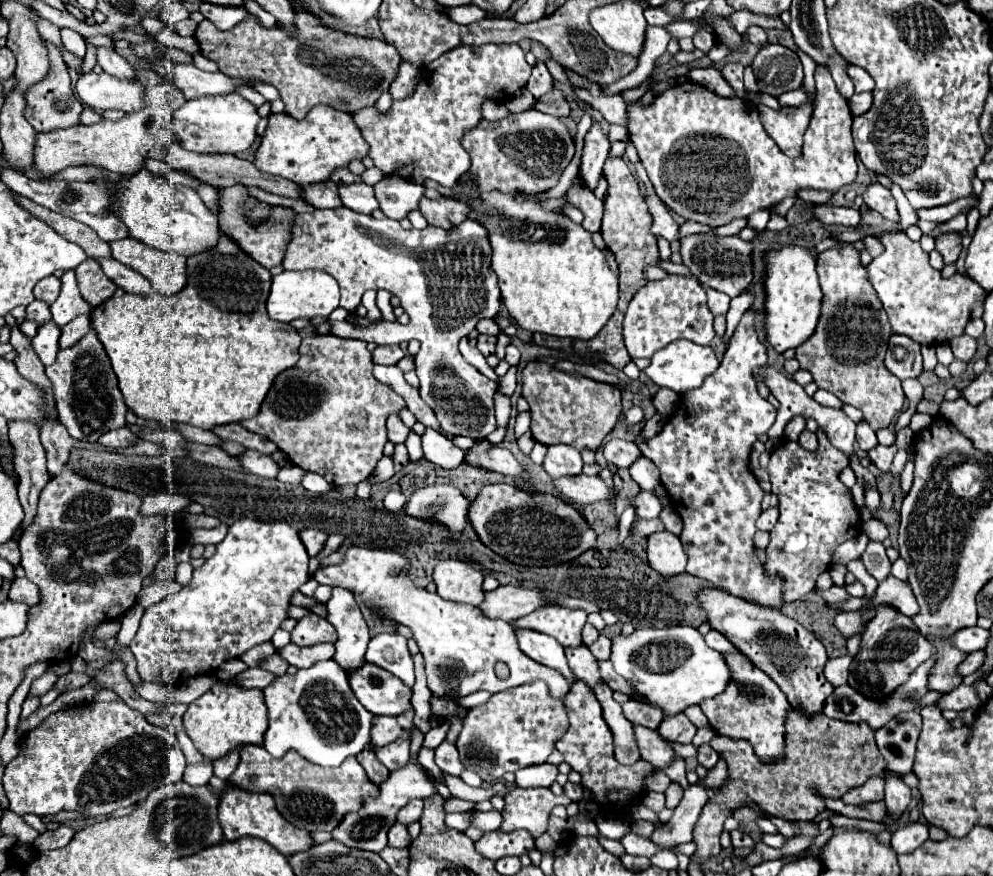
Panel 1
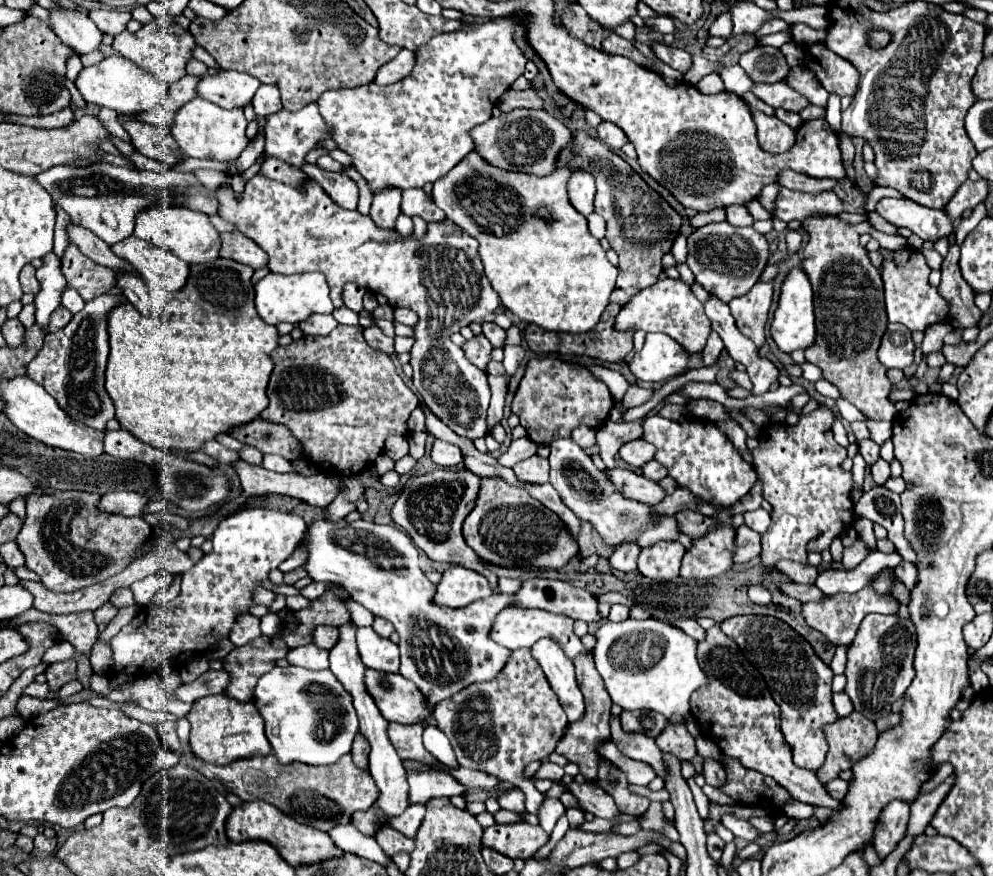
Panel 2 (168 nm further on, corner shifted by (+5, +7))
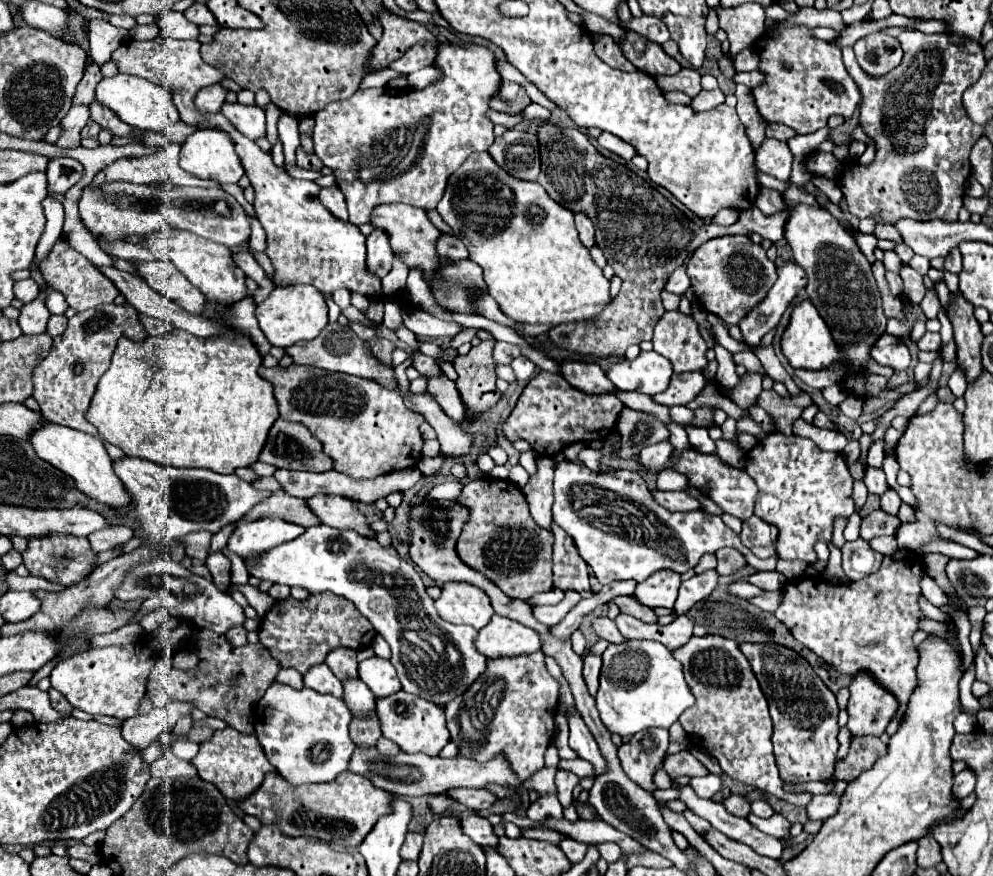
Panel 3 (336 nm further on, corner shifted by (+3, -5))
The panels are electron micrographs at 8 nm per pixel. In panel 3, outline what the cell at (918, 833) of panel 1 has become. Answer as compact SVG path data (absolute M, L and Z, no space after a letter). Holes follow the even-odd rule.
M965 768L963 772L955 774L955 784L953 784L953 790L955 790L955 796L959 800L963 800L965 796L969 796L975 788L975 782L977 782L977 776L971 768Z

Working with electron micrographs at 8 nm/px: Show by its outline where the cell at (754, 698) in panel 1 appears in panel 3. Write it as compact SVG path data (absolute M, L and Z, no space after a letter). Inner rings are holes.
M707 634L703 638L691 638L685 646L673 650L673 656L683 664L687 686L695 696L695 704L679 716L679 724L691 738L691 744L697 748L703 746L715 756L727 776L805 808L813 798L811 794L787 794L783 790L783 780L777 774L771 746L767 700L749 660L739 650L739 644L729 638Z

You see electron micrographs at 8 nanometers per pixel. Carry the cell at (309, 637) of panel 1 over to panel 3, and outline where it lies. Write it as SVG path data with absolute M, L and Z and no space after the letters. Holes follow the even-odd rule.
M339 648L339 650L333 650L325 664L333 670L333 674L337 674L337 678L341 682L345 680L351 680L351 678L359 678L357 674L357 652L355 650L347 650L347 648Z

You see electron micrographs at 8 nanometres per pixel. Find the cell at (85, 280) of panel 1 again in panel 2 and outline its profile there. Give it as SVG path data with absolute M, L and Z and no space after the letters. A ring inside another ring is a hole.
M69 244L67 254L61 260L61 270L67 278L67 284L75 288L85 298L85 302L109 292L115 286L113 270L95 264L73 244Z

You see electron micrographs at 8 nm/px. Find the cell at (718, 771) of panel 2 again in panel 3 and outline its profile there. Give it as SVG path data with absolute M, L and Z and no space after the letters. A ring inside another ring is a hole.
M729 796L729 798L723 802L723 806L725 806L731 814L735 814L735 816L739 816L739 818L747 818L747 816L751 814L751 804L749 804L745 798L739 798L739 796Z

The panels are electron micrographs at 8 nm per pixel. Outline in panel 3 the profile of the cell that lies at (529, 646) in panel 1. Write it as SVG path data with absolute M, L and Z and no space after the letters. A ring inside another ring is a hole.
M545 658L545 664L547 664L547 670L551 672L551 676L559 678L559 682L561 682L559 698L561 698L561 702L569 708L569 714L571 714L571 716L569 716L569 728L571 728L571 732L569 732L569 746L571 746L571 750L575 750L575 754L577 754L581 760L587 760L587 762L593 764L595 776L605 774L605 772L607 772L607 762L605 762L605 758L601 756L599 746L597 746L595 738L591 736L591 732L587 730L585 722L579 720L579 712L575 710L575 702L573 702L573 698L571 698L571 692L567 690L567 682L565 682L565 678L563 678L563 674L561 674L557 662L555 662L553 658Z

